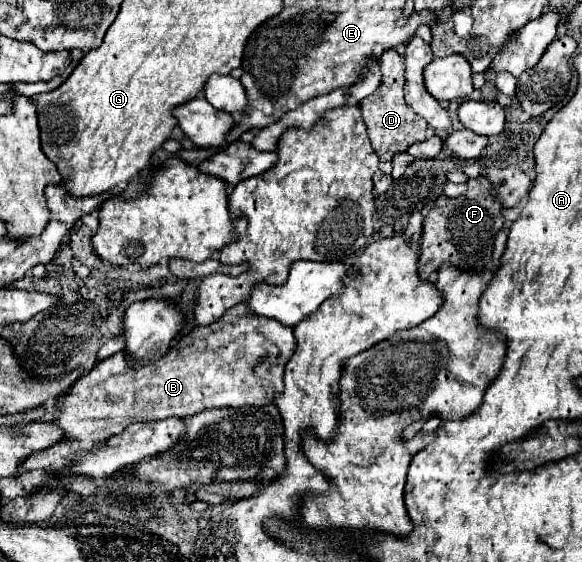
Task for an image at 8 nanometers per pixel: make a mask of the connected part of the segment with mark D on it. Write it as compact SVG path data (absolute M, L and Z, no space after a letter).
M388 49L386 53L382 53L380 61L382 61L380 63L382 65L382 83L372 95L368 95L360 103L360 109L362 109L364 121L368 125L372 147L374 147L376 155L380 157L378 167L380 167L380 171L390 173L392 171L392 155L406 151L410 145L414 145L418 141L424 141L428 125L404 101L404 59L402 59L402 55L398 55L396 49Z

